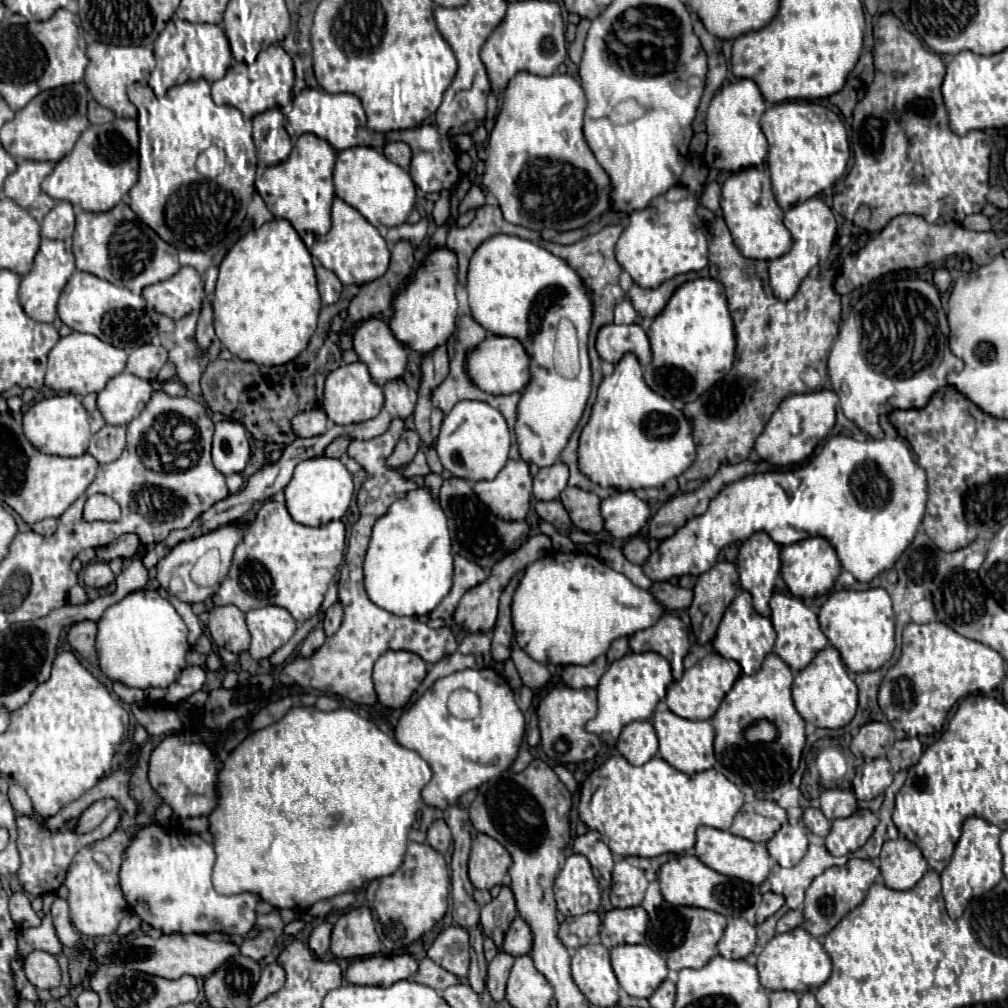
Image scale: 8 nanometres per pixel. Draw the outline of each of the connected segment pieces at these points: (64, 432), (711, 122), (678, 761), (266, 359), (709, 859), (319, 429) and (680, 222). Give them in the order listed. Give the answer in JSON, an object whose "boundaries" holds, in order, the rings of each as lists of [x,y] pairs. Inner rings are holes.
{"boundaries":[[[[65,393],[65,395],[53,395],[49,399],[43,399],[35,403],[25,415],[23,415],[23,431],[27,439],[43,453],[47,455],[59,455],[59,457],[79,457],[87,451],[89,443],[89,413],[79,401],[77,395]]],[[[739,79],[715,93],[707,109],[707,149],[705,163],[719,171],[741,171],[763,165],[767,157],[767,139],[759,119],[765,113],[765,101],[751,79]]],[[[665,709],[665,711],[655,711],[653,727],[659,737],[659,755],[669,765],[673,765],[675,769],[679,769],[687,775],[713,769],[713,765],[715,765],[715,755],[713,755],[715,729],[709,721],[689,721],[689,719],[683,719],[679,715],[671,713],[669,709]]],[[[273,219],[241,237],[219,265],[213,313],[219,341],[241,361],[283,365],[293,361],[317,327],[321,299],[311,253],[285,219]]],[[[699,827],[697,829],[697,843],[695,843],[695,855],[711,869],[715,869],[717,873],[729,875],[729,877],[737,877],[743,881],[749,881],[753,885],[759,885],[767,879],[773,859],[767,853],[767,847],[763,843],[753,843],[745,837],[737,837],[729,831],[721,831],[721,829],[713,829],[713,827]]],[[[311,409],[311,411],[299,413],[291,423],[295,427],[297,437],[315,437],[327,431],[327,415],[323,409]]],[[[675,185],[665,195],[653,199],[651,207],[647,207],[643,211],[635,211],[629,217],[629,225],[625,227],[623,235],[619,237],[619,243],[615,245],[615,257],[617,257],[619,265],[631,275],[631,279],[639,287],[655,289],[663,281],[667,281],[667,279],[671,279],[671,277],[675,277],[679,273],[701,271],[709,263],[705,223],[697,215],[697,209],[699,209],[699,197],[695,193],[691,193],[687,187],[683,187],[683,185]]]]}

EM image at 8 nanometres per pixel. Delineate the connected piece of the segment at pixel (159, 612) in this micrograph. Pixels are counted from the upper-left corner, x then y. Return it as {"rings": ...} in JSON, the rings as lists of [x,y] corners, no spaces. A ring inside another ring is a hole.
{"rings":[[[141,589],[111,605],[97,621],[97,651],[101,671],[127,687],[151,689],[169,687],[179,671],[185,667],[185,653],[189,651],[187,627],[173,605],[157,591]]]}

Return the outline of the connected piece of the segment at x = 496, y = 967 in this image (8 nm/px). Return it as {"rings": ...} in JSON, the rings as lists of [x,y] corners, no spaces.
{"rings":[[[507,953],[495,955],[495,959],[489,963],[489,975],[487,975],[487,989],[495,1003],[505,999],[505,985],[513,967],[513,957]]]}

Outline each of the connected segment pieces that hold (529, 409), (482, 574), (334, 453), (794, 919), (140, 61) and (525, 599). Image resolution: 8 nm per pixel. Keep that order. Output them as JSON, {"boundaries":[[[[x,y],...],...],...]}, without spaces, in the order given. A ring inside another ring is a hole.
{"boundaries":[[[[493,235],[477,247],[469,265],[467,291],[473,319],[483,323],[483,327],[495,335],[519,339],[531,355],[533,379],[519,401],[517,421],[523,425],[515,425],[517,445],[525,463],[537,467],[553,465],[581,419],[591,391],[591,369],[587,357],[591,299],[587,299],[583,283],[579,283],[579,277],[563,259],[515,235]],[[561,317],[575,325],[579,339],[581,371],[573,379],[561,377],[553,367],[553,345]]],[[[455,555],[455,579],[453,579],[453,589],[447,595],[447,599],[443,599],[443,603],[431,613],[431,617],[441,617],[445,621],[449,621],[453,617],[455,607],[459,605],[461,597],[465,591],[469,591],[471,587],[483,583],[483,579],[487,579],[487,571],[483,567],[479,567],[477,563]]],[[[347,437],[335,439],[335,441],[325,449],[325,457],[335,457],[335,459],[343,457],[345,451],[347,451],[347,445],[349,445],[349,439],[347,439]]],[[[787,911],[787,913],[783,915],[783,919],[779,919],[777,933],[785,933],[785,931],[789,931],[789,929],[795,929],[795,927],[801,925],[801,921],[803,921],[801,911]]],[[[93,41],[87,45],[87,57],[89,57],[89,65],[85,71],[85,83],[93,95],[93,99],[111,109],[117,117],[129,117],[129,119],[137,119],[137,107],[129,101],[127,97],[127,87],[135,81],[147,81],[149,73],[155,69],[155,57],[153,51],[141,45],[107,45],[107,43],[99,43]]],[[[555,553],[531,563],[513,595],[515,641],[527,655],[531,655],[531,659],[539,659],[543,665],[587,665],[603,655],[615,639],[651,627],[661,615],[663,607],[655,603],[649,591],[639,589],[625,575],[585,553]]]]}

